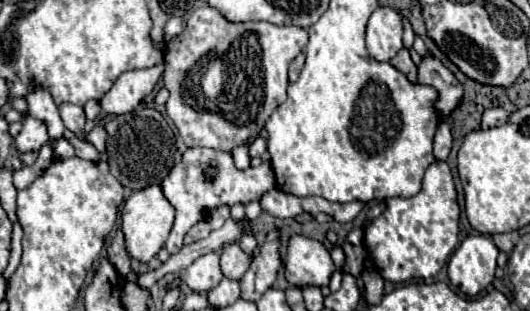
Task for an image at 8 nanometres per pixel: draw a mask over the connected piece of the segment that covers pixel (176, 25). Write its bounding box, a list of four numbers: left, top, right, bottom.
[156,17,184,49]

